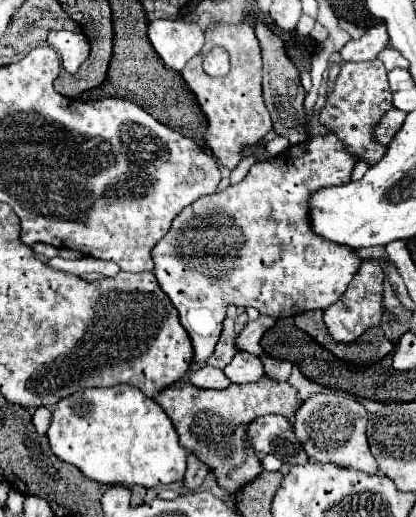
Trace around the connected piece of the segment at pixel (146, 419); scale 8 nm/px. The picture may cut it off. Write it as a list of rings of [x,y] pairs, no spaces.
[[[118,384],[108,388],[86,388],[60,400],[52,406],[52,424],[46,432],[52,452],[76,466],[84,476],[100,484],[122,484],[122,486],[168,486],[184,480],[186,472],[186,450],[178,442],[178,432],[170,416],[146,394],[130,384]]]

